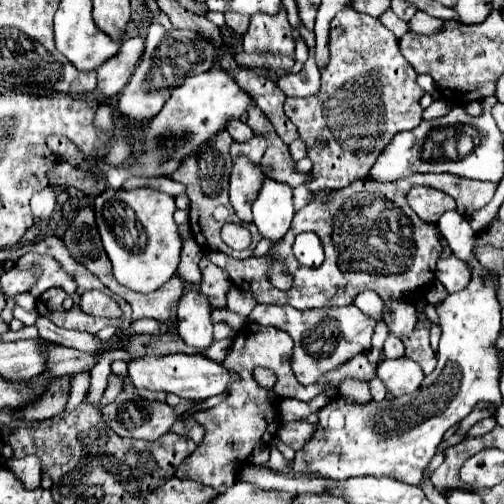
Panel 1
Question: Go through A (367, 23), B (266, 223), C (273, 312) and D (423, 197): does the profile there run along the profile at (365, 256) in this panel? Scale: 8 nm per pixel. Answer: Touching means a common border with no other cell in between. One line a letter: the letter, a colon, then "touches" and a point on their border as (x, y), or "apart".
A: touches (347, 185)
B: touches (290, 226)
C: touches (321, 307)
D: touches (432, 188)

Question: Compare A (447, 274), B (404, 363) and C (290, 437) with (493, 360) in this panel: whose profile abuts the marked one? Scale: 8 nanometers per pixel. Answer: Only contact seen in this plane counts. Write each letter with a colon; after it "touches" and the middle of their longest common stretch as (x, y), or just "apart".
A: touches (460, 290)
B: touches (408, 393)
C: touches (308, 439)

